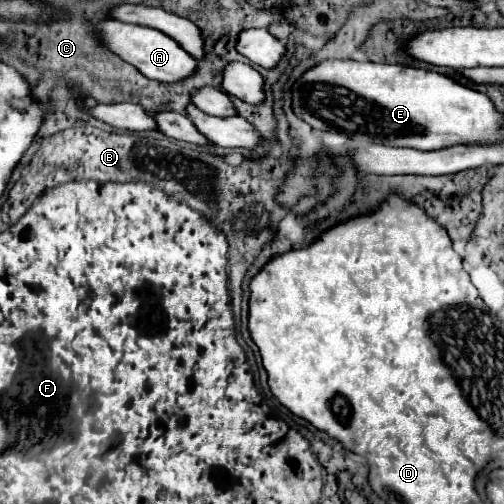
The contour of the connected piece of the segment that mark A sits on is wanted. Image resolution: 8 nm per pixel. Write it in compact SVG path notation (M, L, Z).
M107 19L99 23L99 31L101 31L103 43L113 53L123 57L123 61L135 65L149 79L155 79L161 83L177 83L197 73L197 61L177 41L173 41L165 33L157 33L157 29L147 29L141 25L127 25L117 19Z

